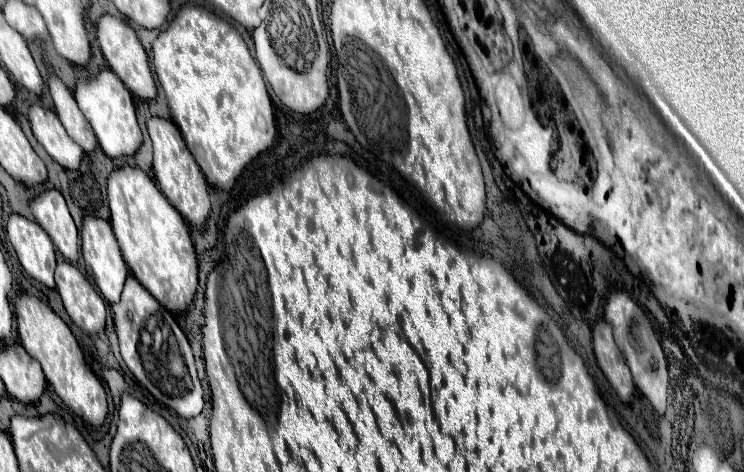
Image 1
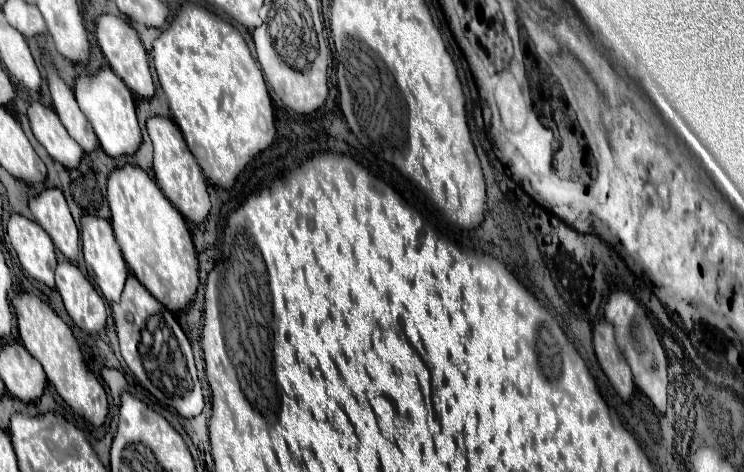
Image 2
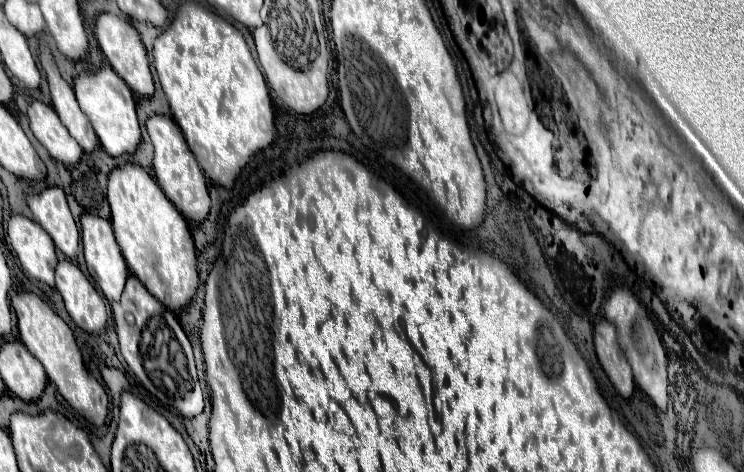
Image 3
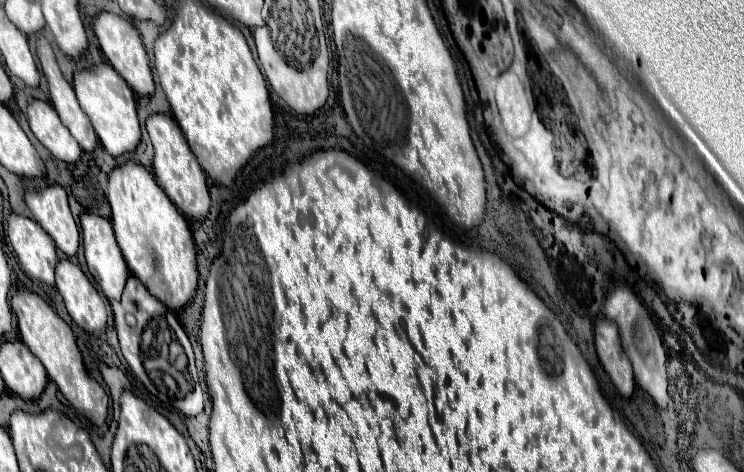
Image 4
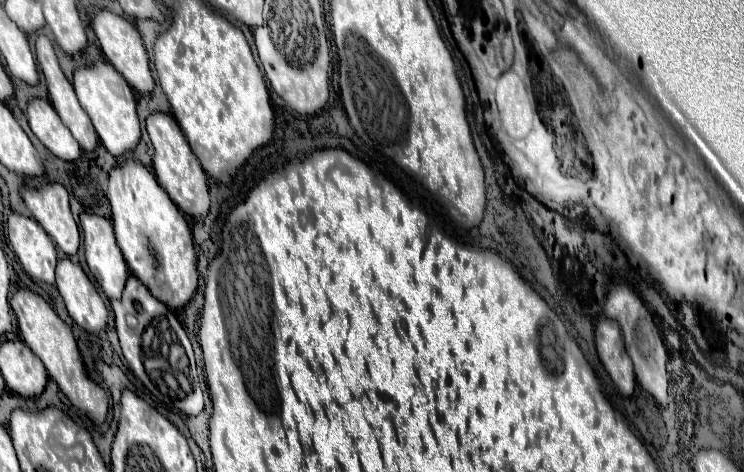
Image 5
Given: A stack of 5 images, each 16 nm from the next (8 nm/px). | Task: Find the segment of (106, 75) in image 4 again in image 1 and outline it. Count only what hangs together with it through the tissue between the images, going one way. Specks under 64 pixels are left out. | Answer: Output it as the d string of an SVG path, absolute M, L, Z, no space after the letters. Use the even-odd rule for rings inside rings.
M104 68L96 78L80 80L74 90L74 98L80 106L80 112L90 122L102 152L108 158L134 156L138 152L138 148L142 146L142 130L136 122L136 108L132 102L132 94L110 68Z

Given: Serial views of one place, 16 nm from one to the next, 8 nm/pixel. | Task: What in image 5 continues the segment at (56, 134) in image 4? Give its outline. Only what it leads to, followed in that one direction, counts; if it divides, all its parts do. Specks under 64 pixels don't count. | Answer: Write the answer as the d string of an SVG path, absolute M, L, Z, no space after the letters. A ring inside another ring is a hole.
M34 98L28 102L28 124L36 138L60 160L74 162L80 156L80 146L70 134L70 130L62 124L60 116L52 108L48 100Z

